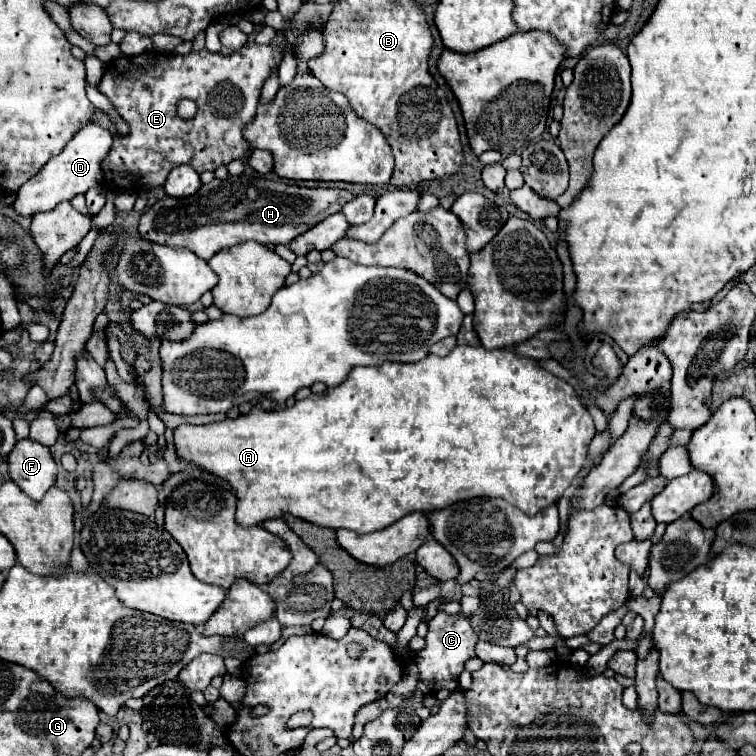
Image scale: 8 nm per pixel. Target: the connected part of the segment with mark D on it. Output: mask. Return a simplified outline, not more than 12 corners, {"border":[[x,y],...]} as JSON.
{"border":[[83,126],[13,208],[21,216],[103,184],[113,134]]}

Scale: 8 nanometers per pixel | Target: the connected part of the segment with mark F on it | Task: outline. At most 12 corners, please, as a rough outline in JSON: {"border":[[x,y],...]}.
{"border":[[17,440],[11,480],[33,500],[55,484],[55,460],[37,440]]}

